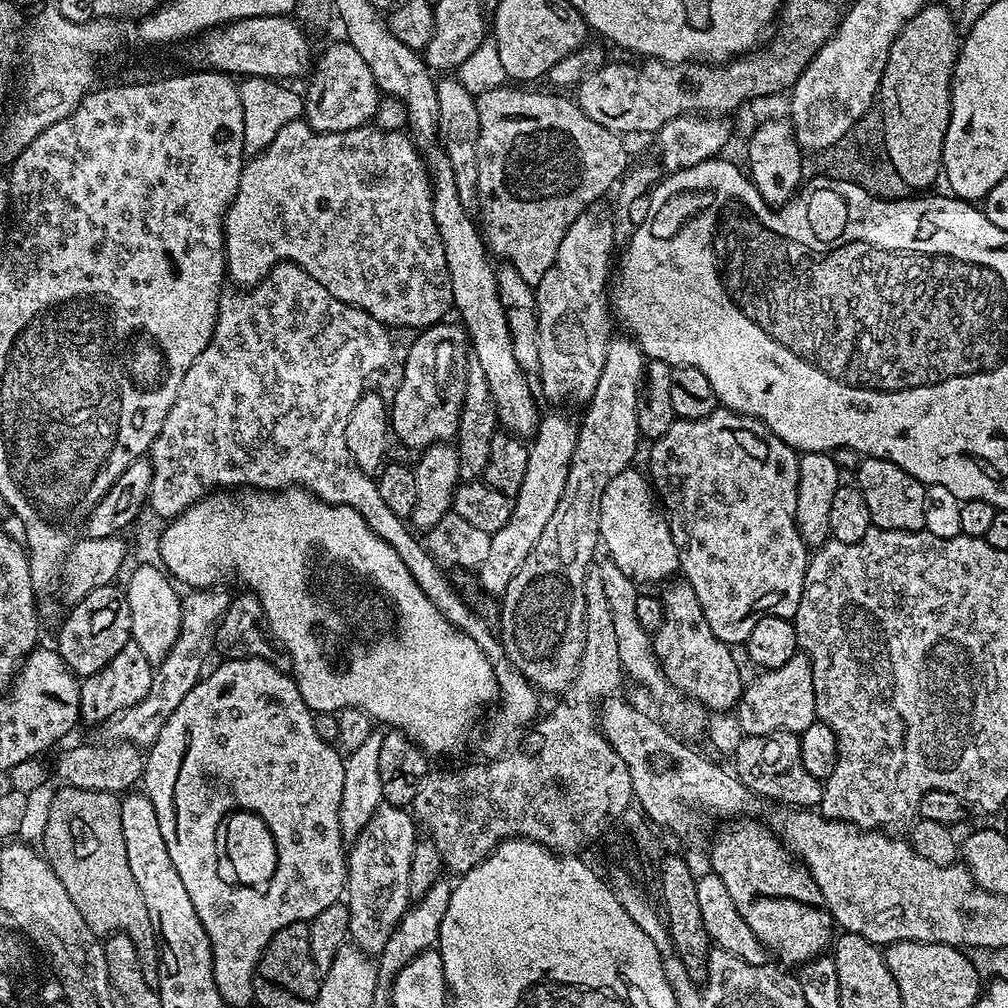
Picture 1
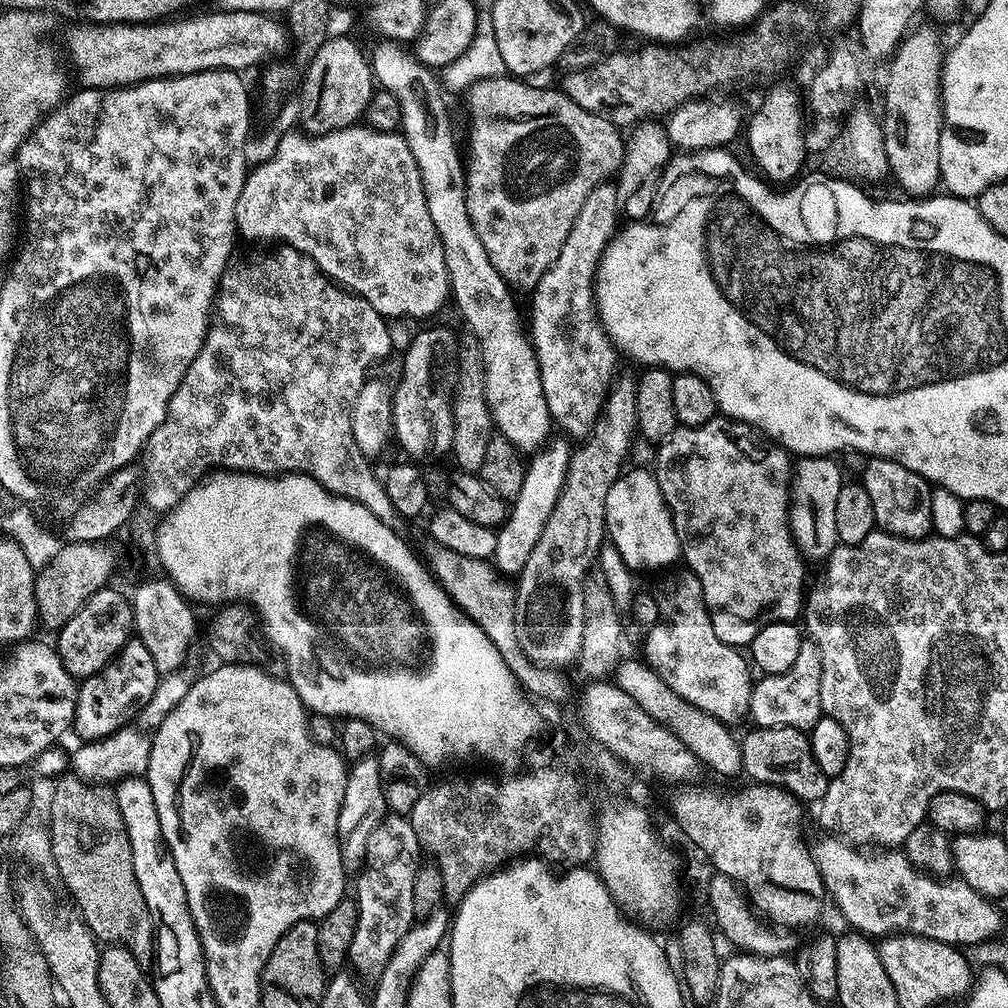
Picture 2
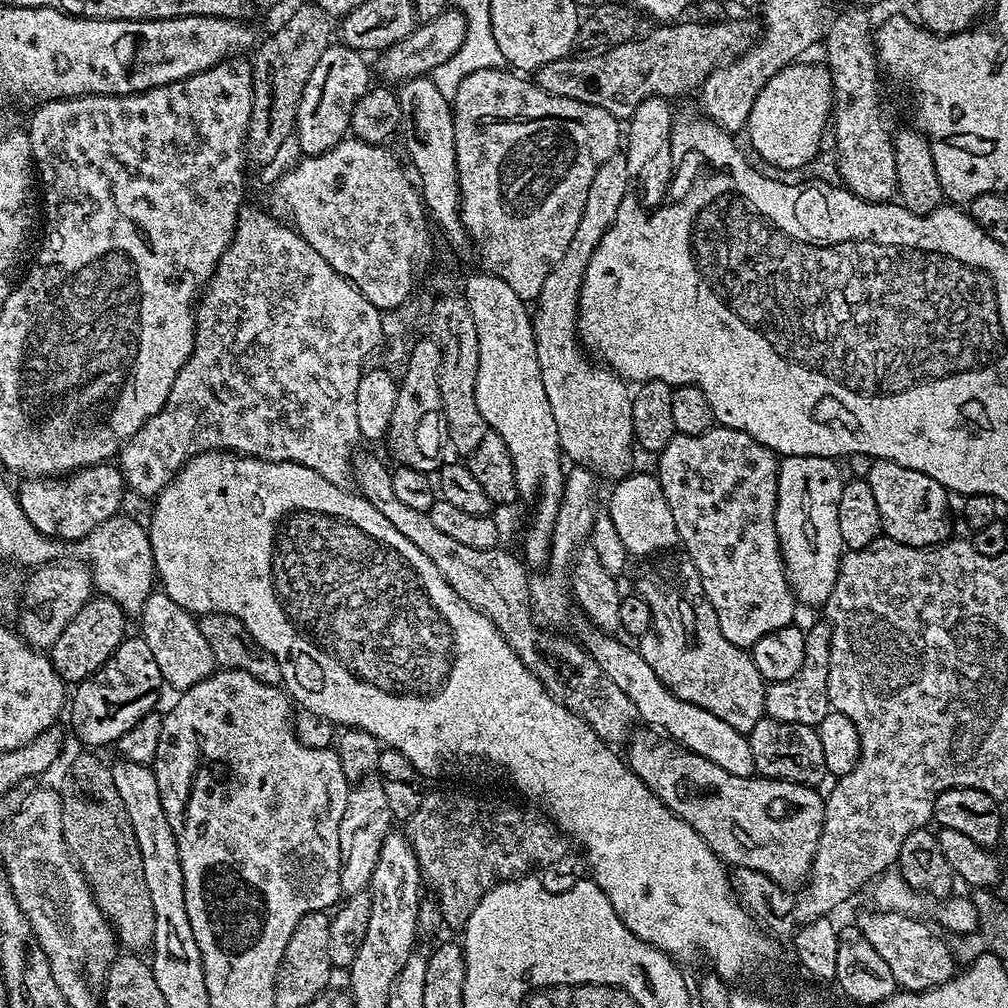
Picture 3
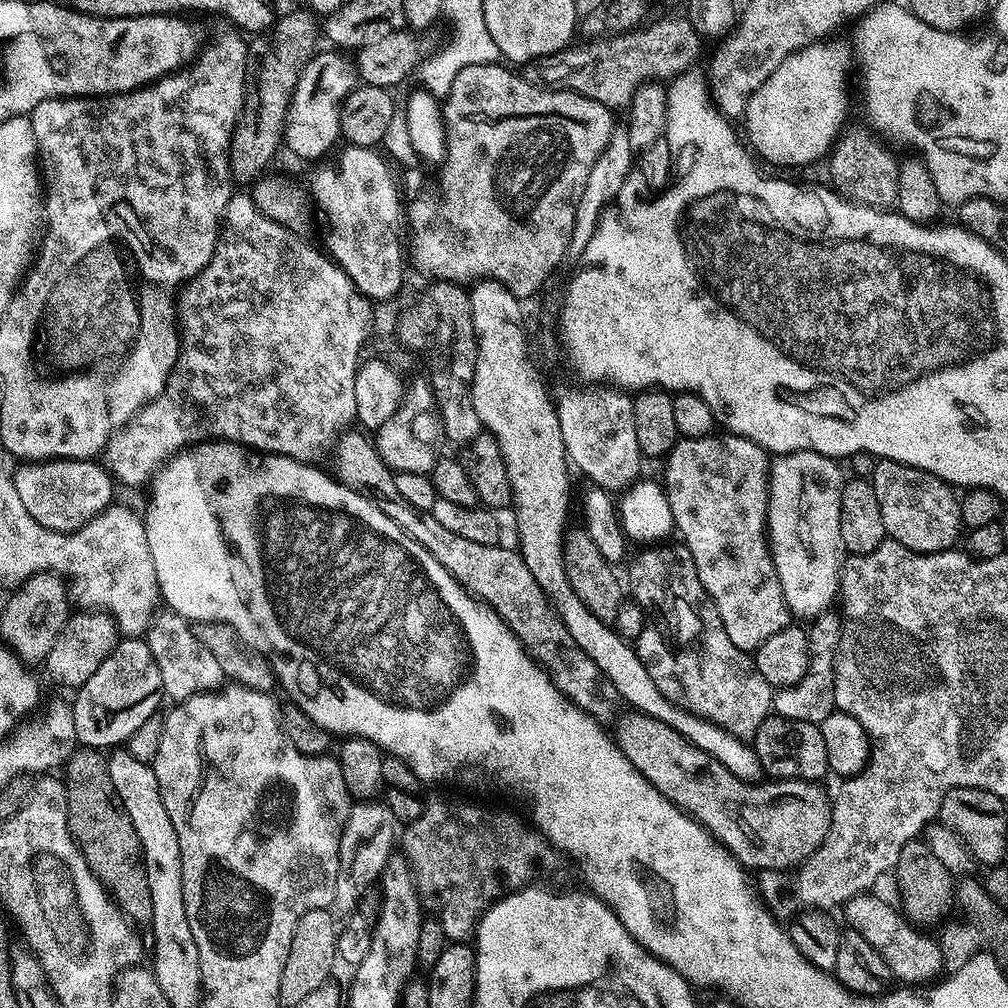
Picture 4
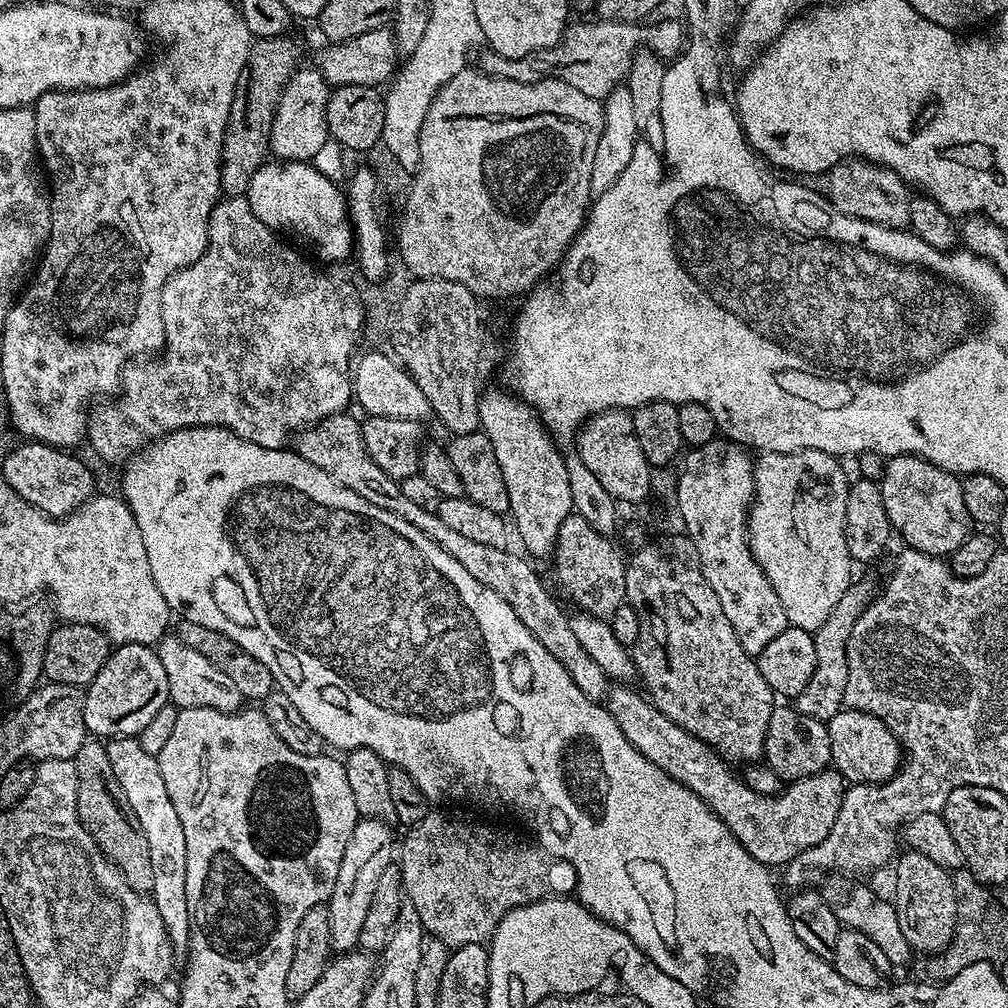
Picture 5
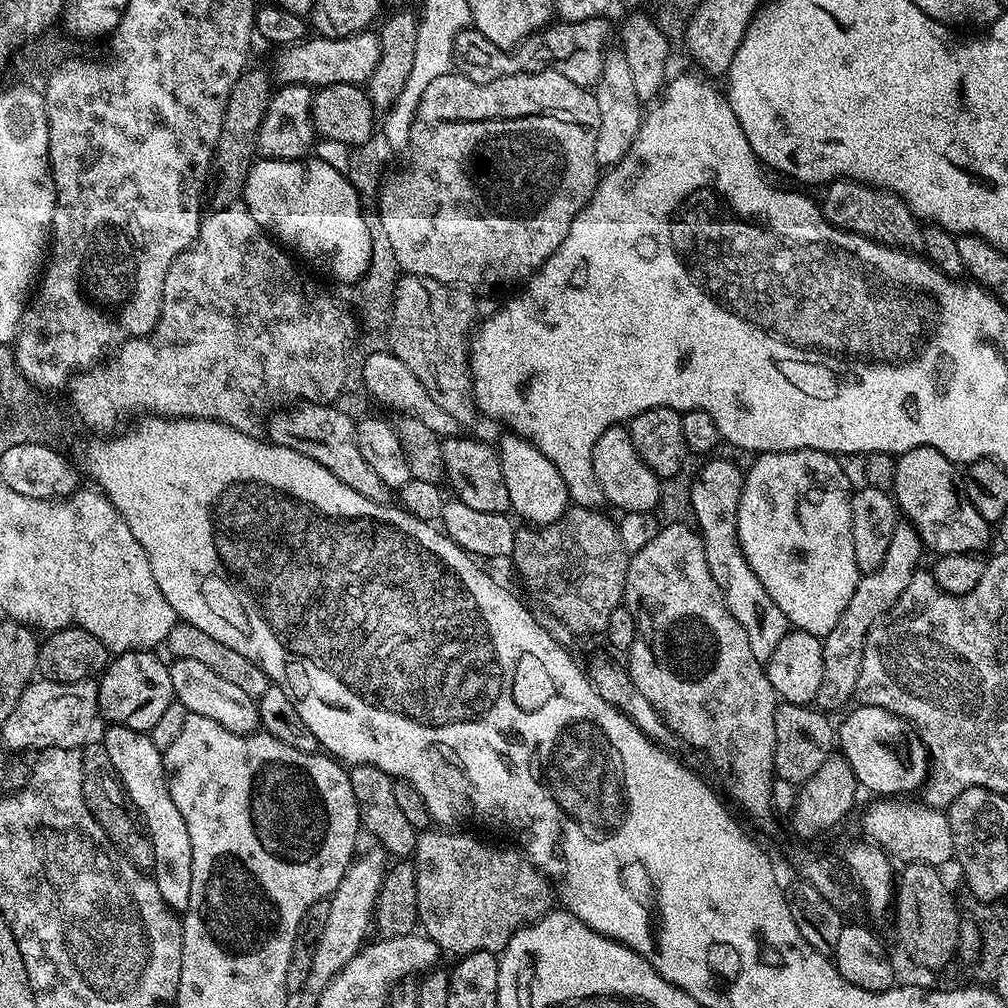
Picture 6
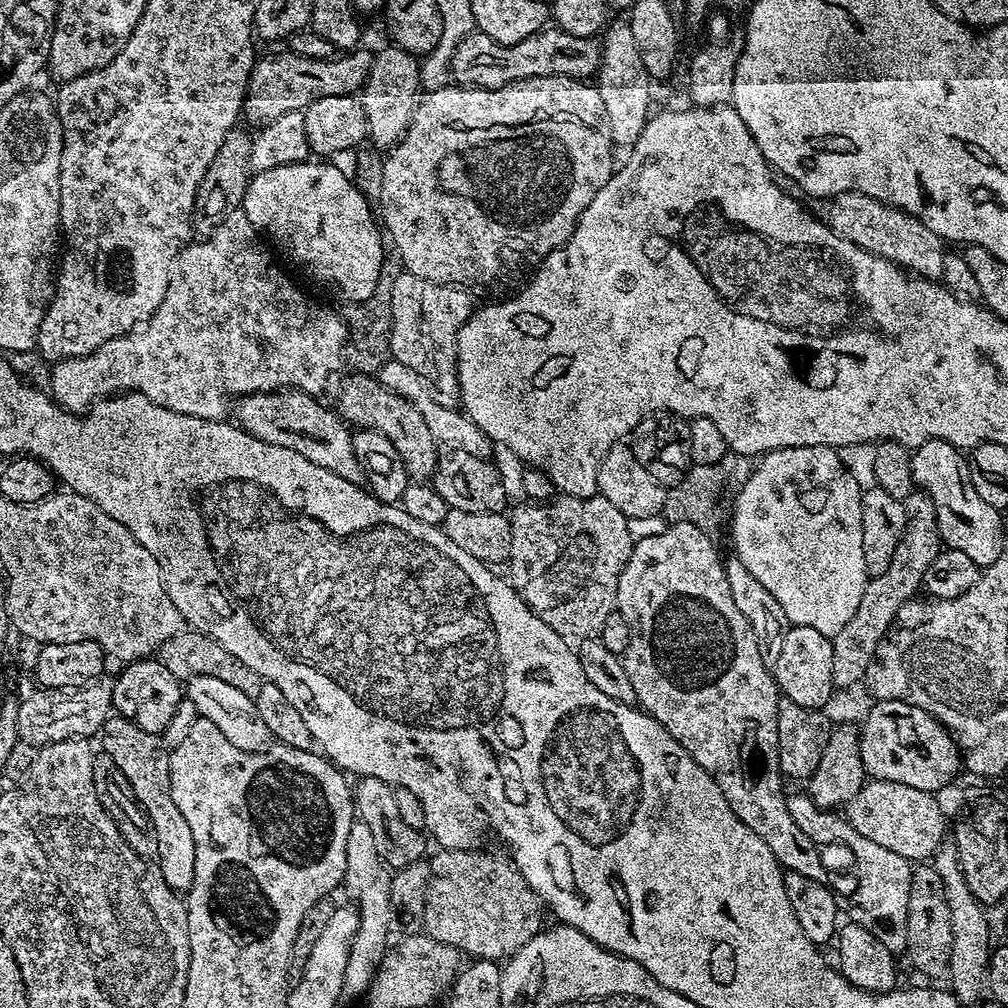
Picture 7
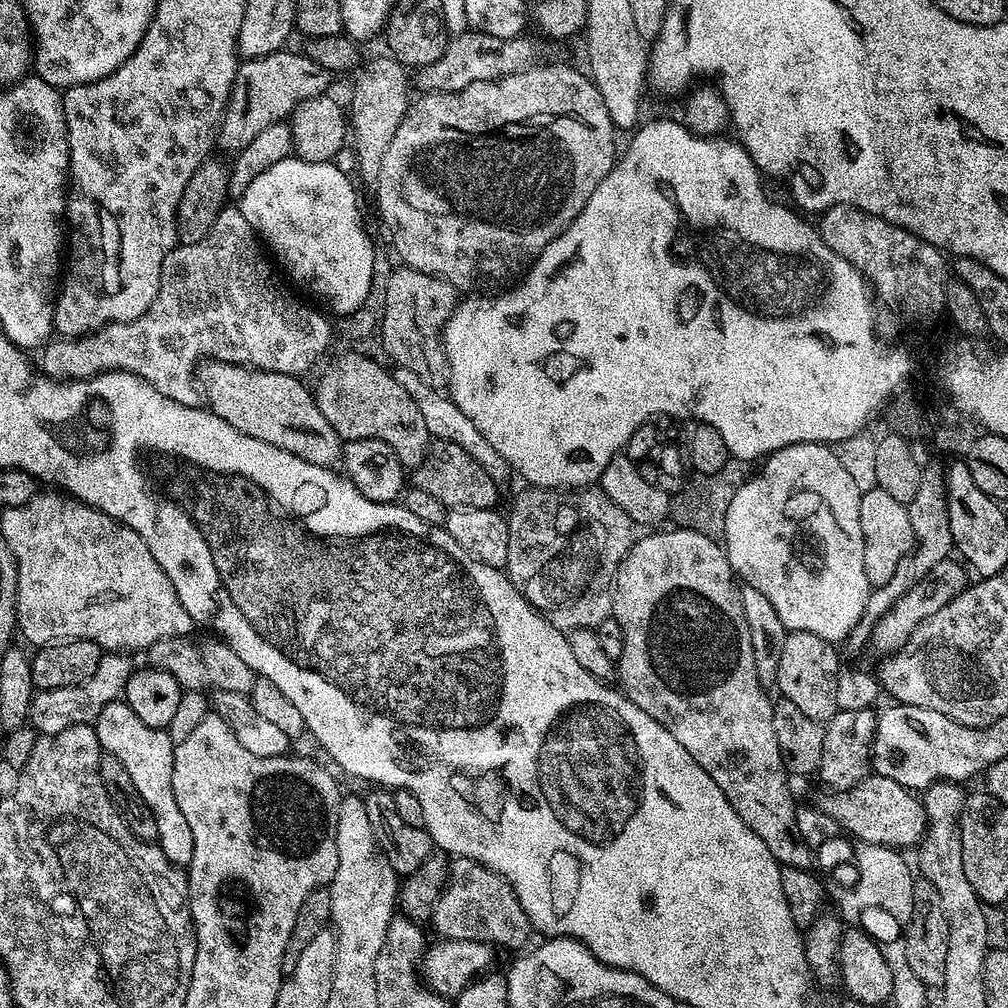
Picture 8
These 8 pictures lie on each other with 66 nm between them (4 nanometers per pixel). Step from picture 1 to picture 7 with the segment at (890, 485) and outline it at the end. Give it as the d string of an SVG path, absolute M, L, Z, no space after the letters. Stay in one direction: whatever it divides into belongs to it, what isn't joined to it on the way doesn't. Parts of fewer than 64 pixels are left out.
M927 440L911 449L908 464L913 485L928 496L934 506L941 545L962 550L962 554L967 554L970 562L977 564L981 570L998 562L1006 546L1004 524L1000 521L1002 512L982 502L974 490L965 453L945 440Z

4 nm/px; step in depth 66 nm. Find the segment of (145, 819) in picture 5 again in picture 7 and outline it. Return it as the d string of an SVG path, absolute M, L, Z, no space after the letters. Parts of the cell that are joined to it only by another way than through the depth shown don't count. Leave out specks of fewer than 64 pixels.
M113 714L100 729L98 740L104 743L101 744L103 752L110 754L118 770L126 774L135 803L152 823L150 832L156 841L155 859L162 878L166 878L166 886L173 888L177 894L187 893L194 882L194 834L190 834L190 826L186 826L186 818L182 818L182 810L174 806L174 798L170 794L169 753L163 739L155 732L142 730L125 716Z

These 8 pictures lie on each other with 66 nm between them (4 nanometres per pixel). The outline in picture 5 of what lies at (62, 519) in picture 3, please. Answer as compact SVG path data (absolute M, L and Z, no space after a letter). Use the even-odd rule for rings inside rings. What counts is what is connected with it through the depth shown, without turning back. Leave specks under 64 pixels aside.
M20 442L16 449L9 451L4 460L2 475L6 482L26 502L47 516L63 518L82 507L97 491L92 472L71 451L53 448L51 444ZM12 452L12 453L11 453ZM96 488L96 489L95 489Z

